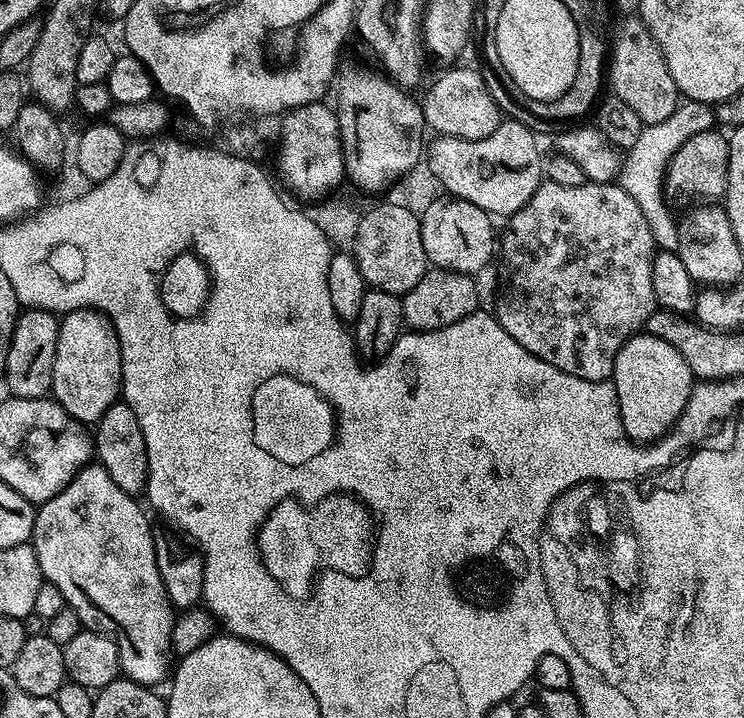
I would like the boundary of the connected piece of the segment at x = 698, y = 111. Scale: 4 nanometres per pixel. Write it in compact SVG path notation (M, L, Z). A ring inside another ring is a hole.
M687 99L665 121L645 125L637 142L634 142L632 148L627 149L621 161L618 183L626 190L630 198L637 202L650 226L653 243L661 251L675 251L678 246L678 220L675 214L673 216L670 212L664 196L668 163L685 141L694 137L695 134L711 131L715 124L715 109L711 105Z

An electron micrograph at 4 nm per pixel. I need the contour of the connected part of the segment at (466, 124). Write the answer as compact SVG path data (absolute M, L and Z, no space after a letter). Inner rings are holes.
M452 68L444 72L428 88L428 93L422 96L424 122L433 133L442 136L453 136L463 140L486 138L498 130L502 123L500 108L484 81L480 72L472 68Z

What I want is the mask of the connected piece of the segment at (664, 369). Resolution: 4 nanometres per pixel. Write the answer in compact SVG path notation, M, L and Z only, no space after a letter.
M647 334L630 337L622 346L622 350L618 350L618 358L614 362L610 379L618 394L622 426L630 439L637 442L655 442L667 432L671 432L676 427L676 420L682 414L694 387L694 377L690 366L686 366L686 358L682 358L682 354L678 354L678 350L670 346L670 342Z

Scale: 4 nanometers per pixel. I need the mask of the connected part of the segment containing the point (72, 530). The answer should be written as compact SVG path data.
M89 463L58 495L36 508L38 523L34 526L30 543L36 549L45 581L62 590L65 605L76 611L81 625L93 632L111 635L118 646L121 673L139 684L156 686L164 675L169 675L174 660L174 609L158 574L152 524L136 500L139 499L122 490L122 486L118 486L99 463Z

